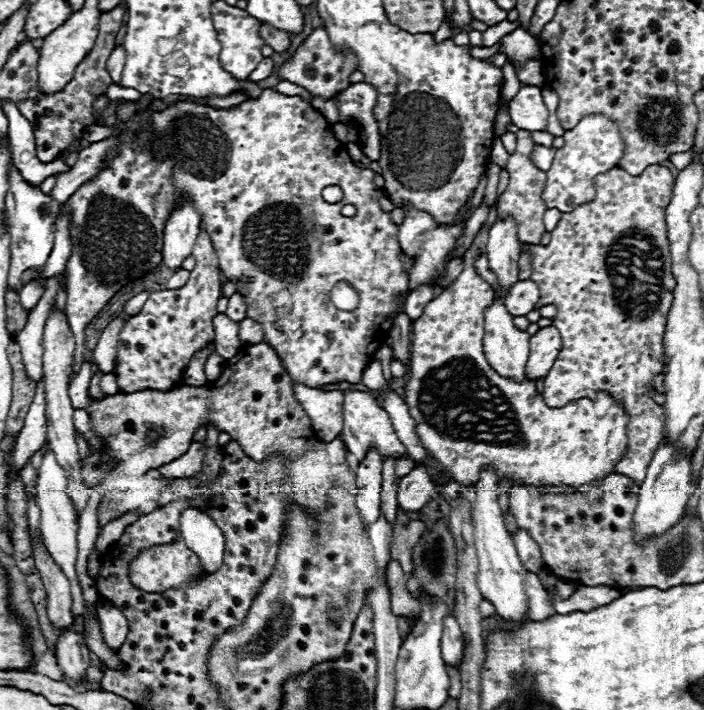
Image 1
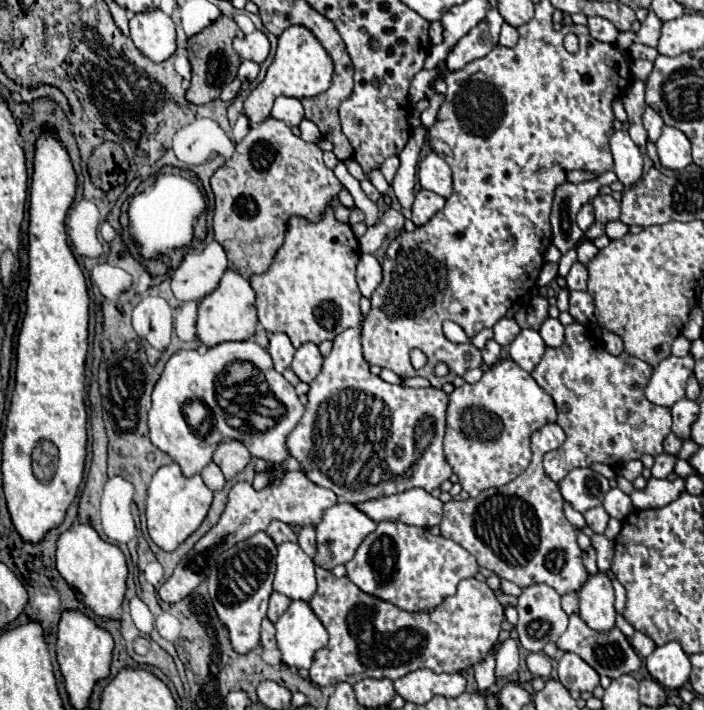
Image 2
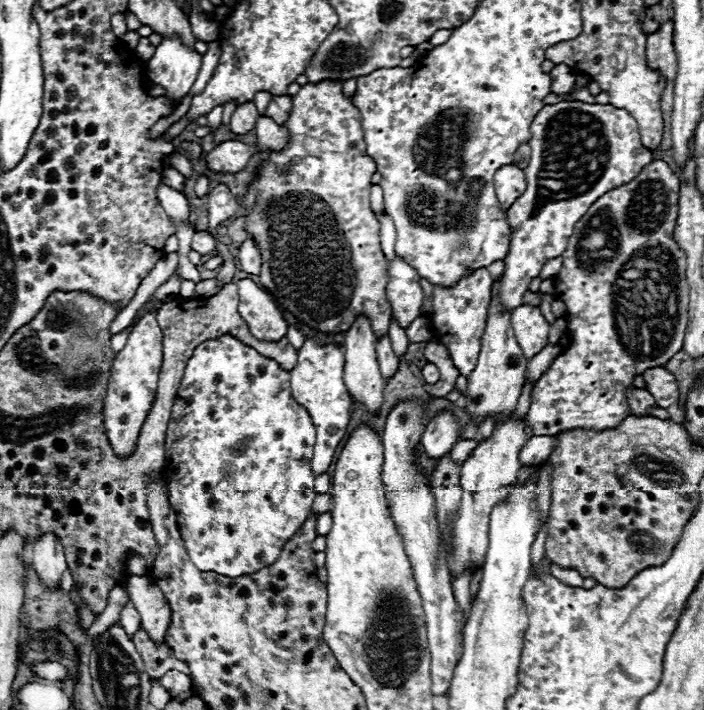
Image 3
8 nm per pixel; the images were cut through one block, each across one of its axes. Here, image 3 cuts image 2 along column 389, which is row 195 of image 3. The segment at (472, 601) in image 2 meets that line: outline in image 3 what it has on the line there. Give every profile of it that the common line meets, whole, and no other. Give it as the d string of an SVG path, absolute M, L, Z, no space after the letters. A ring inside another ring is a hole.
M652 160L650 164L646 164L640 174L630 180L628 184L622 184L610 192L606 192L604 196L600 196L586 212L584 218L580 218L580 222L576 222L572 238L568 238L568 248L562 254L562 268L554 278L554 286L556 286L556 298L562 300L566 304L566 322L568 322L568 330L572 334L572 344L570 348L556 356L550 364L550 368L540 376L540 380L534 384L532 390L532 402L530 402L530 410L528 410L528 424L534 430L534 434L558 434L558 432L566 432L570 428L592 428L592 430L602 430L602 428L612 428L618 426L620 420L624 420L626 416L630 416L630 406L628 400L624 396L626 386L630 386L634 382L634 374L642 374L646 368L652 366L662 366L668 362L668 358L672 358L676 352L682 350L684 344L684 334L686 334L686 324L688 324L688 284L684 278L684 270L686 268L686 252L676 244L674 236L674 228L676 228L676 218L678 218L678 192L680 192L680 182L674 176L672 168L662 162L662 160Z

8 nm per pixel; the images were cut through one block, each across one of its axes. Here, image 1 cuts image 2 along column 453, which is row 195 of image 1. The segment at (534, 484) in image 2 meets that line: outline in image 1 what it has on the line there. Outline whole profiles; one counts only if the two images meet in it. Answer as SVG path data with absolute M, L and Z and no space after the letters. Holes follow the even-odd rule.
M518 130L516 132L516 152L508 158L508 164L506 164L506 170L510 174L510 182L506 186L506 190L500 194L500 206L498 206L498 216L506 216L506 214L512 214L512 218L516 220L516 228L518 228L518 238L520 242L528 242L528 244L540 244L540 238L542 234L546 232L544 230L544 222L542 222L542 216L546 212L546 204L544 200L540 198L542 194L542 188L546 184L546 172L538 170L528 154L532 150L532 146L536 146L530 138L530 134L526 130Z

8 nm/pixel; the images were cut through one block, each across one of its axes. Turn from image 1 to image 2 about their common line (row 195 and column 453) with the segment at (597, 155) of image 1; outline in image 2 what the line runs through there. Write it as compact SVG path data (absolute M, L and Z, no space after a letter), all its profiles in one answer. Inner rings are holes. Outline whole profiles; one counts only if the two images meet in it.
M380 522L378 528L364 538L364 542L358 546L354 558L346 564L348 578L366 594L376 596L380 600L386 600L388 604L394 604L398 610L404 612L432 612L442 600L456 592L456 586L460 580L470 578L478 572L476 558L468 554L462 546L454 544L452 540L444 536L432 536L426 528L408 526L402 522Z

